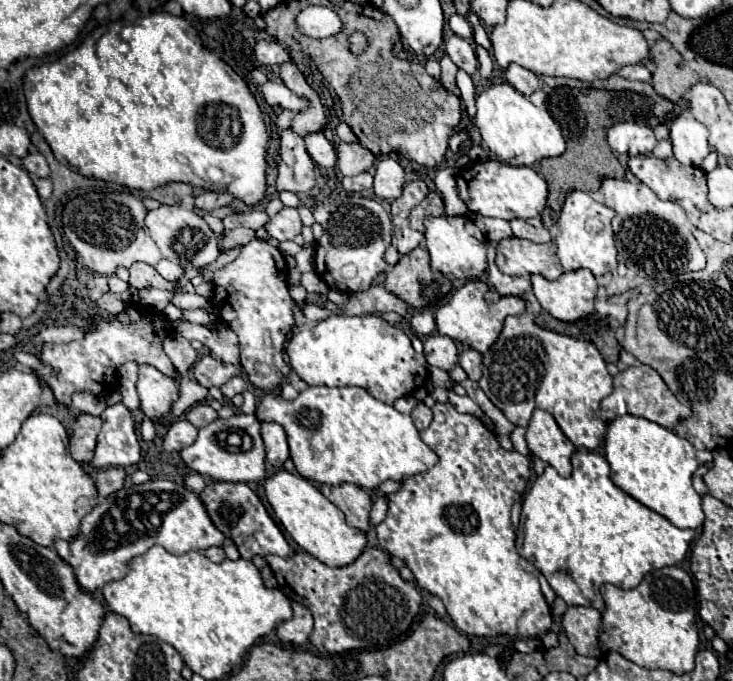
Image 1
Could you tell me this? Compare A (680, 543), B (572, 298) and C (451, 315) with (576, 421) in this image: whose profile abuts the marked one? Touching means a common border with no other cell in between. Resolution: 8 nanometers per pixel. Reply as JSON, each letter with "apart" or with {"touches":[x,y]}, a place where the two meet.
{"A":{"touches":[587,449]},"B":{"touches":[536,298]},"C":{"touches":[504,322]}}

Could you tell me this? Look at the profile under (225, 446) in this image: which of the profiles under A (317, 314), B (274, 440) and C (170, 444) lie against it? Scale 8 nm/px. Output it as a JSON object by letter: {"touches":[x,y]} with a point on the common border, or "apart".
{"A":"apart","B":{"touches":[263,442]},"C":{"touches":[192,442]}}

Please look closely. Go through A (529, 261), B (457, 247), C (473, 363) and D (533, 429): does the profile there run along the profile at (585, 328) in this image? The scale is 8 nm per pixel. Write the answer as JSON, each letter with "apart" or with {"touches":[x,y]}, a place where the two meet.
{"A":"apart","B":"apart","C":"apart","D":"apart"}

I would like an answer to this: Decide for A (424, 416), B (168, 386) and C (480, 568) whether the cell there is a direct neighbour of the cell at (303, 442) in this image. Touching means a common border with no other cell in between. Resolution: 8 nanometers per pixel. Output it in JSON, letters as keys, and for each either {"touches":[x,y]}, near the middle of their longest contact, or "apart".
{"A":{"touches":[414,423]},"B":"apart","C":{"touches":[431,450]}}

